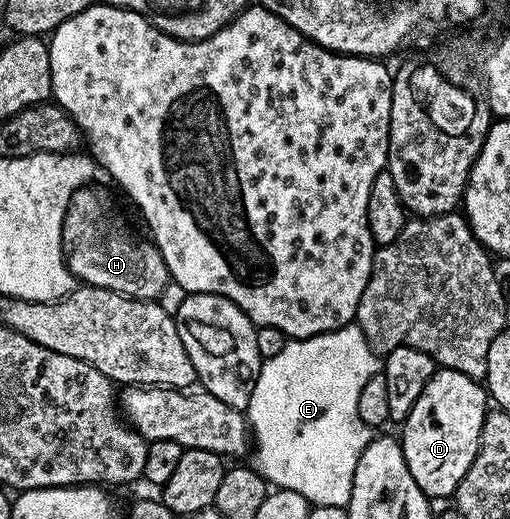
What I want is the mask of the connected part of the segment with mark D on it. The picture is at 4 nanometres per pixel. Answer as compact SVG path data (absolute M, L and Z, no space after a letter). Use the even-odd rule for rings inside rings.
M438 367L431 382L423 386L419 402L411 406L411 414L400 425L399 439L407 470L415 478L415 486L430 498L452 497L463 474L471 470L475 454L481 445L483 422L487 411L487 392L478 381L459 374L459 370Z

